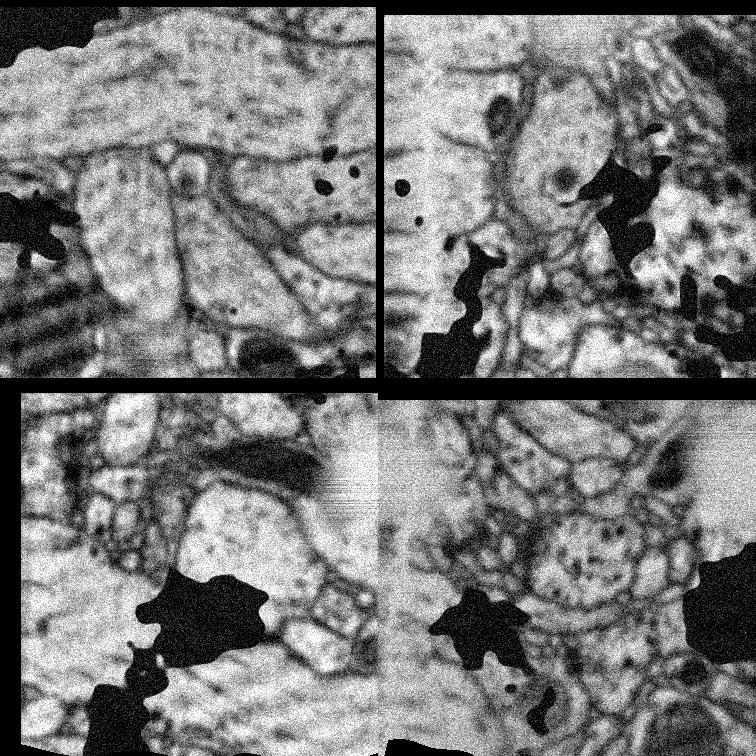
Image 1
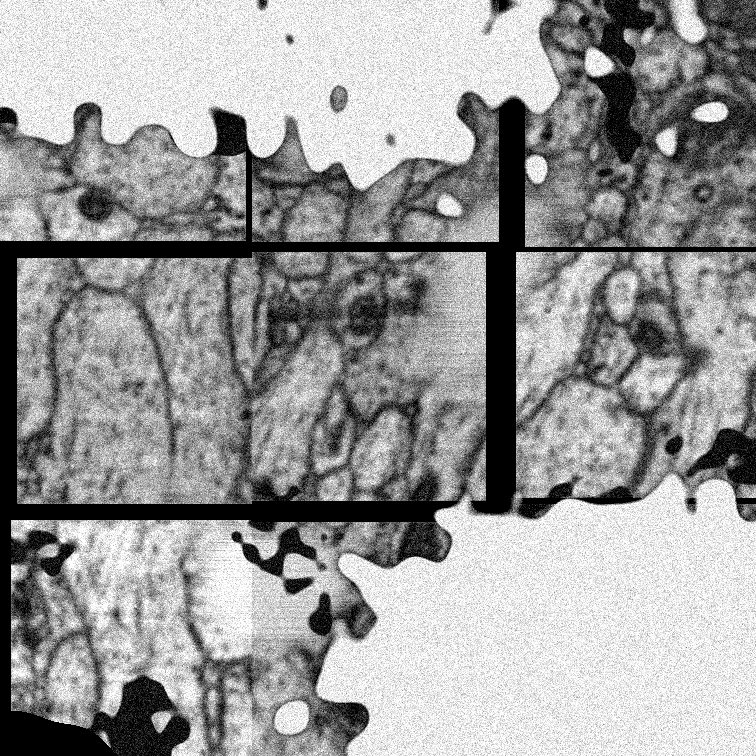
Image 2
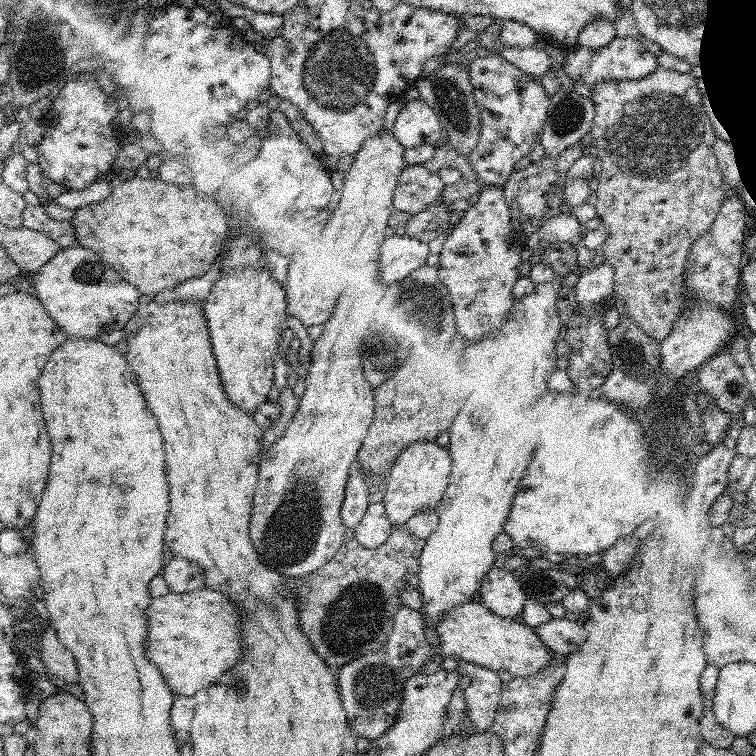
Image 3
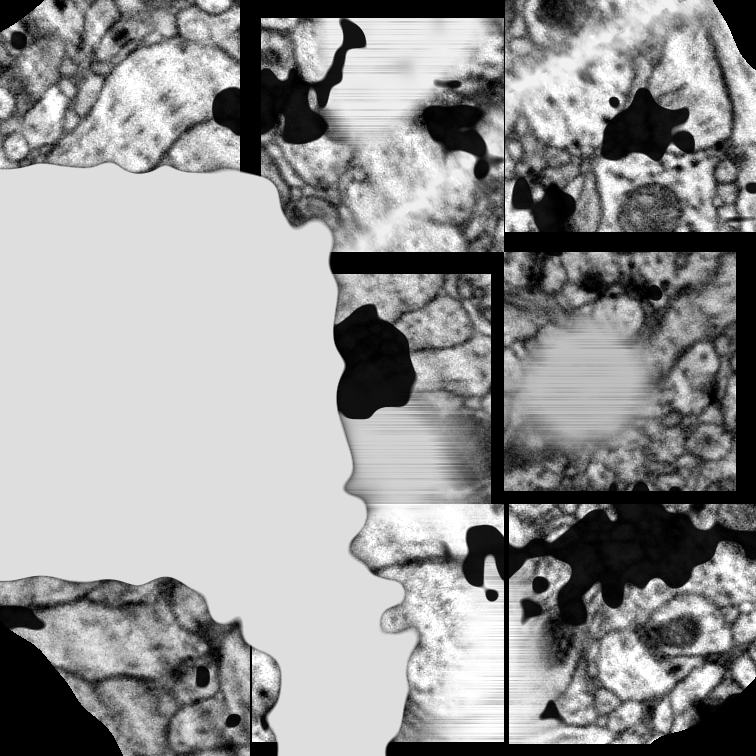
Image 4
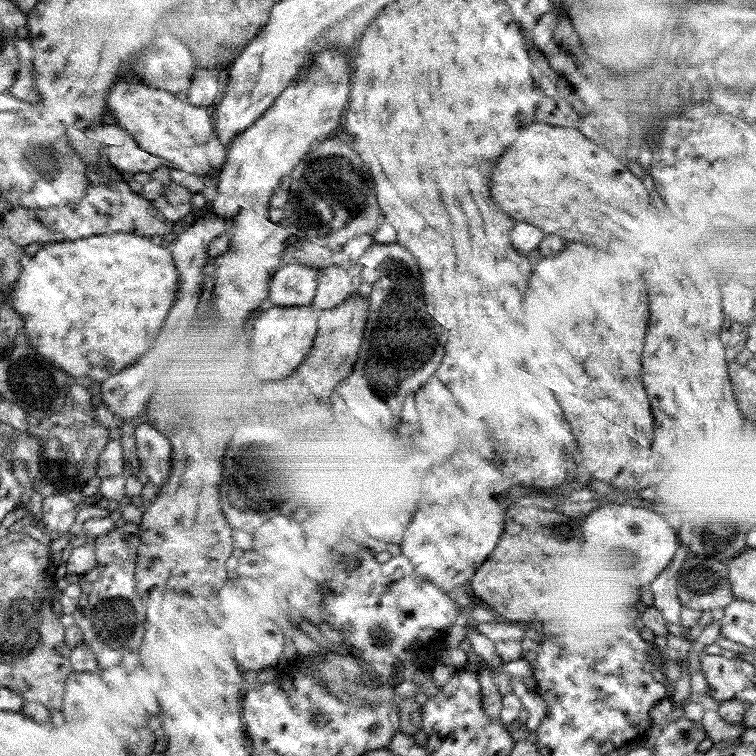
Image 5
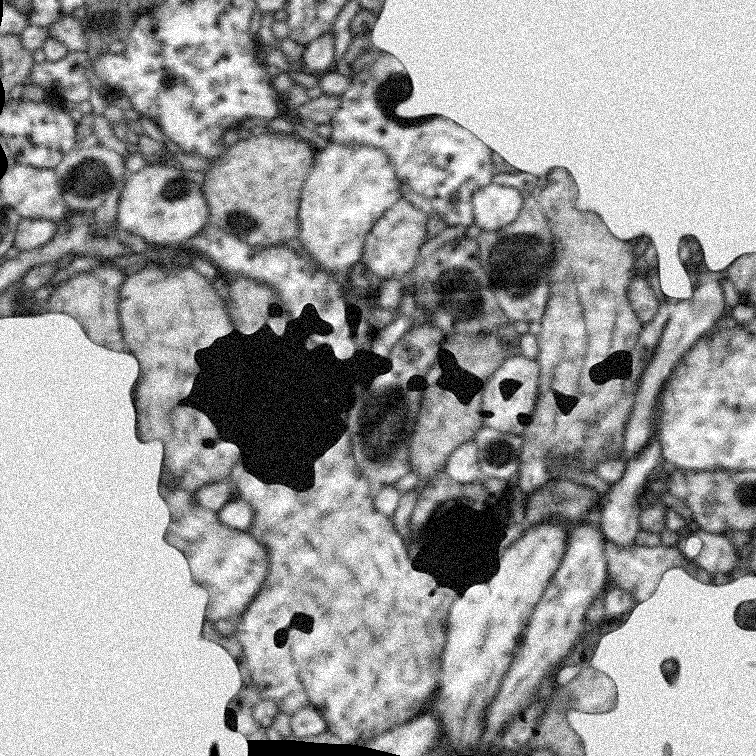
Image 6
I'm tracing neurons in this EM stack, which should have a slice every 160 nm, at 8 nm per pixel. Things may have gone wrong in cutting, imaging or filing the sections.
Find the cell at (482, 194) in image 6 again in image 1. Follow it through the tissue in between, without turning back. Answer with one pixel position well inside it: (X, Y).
(451, 443)

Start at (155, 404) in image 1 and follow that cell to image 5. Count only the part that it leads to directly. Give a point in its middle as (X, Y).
(167, 127)

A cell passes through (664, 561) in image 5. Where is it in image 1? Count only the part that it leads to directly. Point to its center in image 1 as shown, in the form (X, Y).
(482, 110)

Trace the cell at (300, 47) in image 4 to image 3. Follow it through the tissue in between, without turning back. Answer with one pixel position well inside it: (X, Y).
(30, 250)

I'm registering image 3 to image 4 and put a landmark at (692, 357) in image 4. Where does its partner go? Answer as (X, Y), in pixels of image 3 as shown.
(489, 86)

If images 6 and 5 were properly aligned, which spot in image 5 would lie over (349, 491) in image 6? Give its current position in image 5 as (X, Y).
(421, 250)

